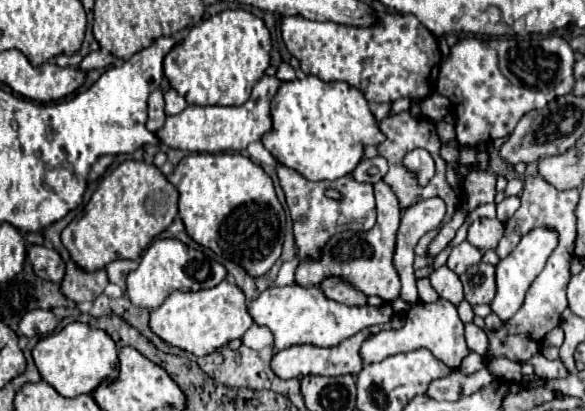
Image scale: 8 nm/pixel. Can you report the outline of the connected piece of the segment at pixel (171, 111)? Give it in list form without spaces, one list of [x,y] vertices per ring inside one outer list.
[[[168,90],[166,94],[164,94],[164,100],[166,100],[166,106],[164,106],[164,112],[168,114],[168,116],[174,116],[174,114],[180,114],[188,104],[186,104],[186,100],[176,92],[176,90]]]

